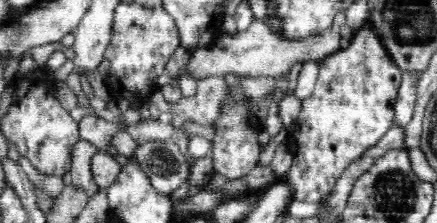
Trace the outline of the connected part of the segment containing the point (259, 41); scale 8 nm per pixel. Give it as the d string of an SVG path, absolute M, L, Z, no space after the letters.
M254 18L246 30L238 31L229 39L225 49L210 48L191 54L189 71L198 79L201 75L218 74L222 77L227 71L238 74L280 74L298 61L314 60L320 64L326 57L342 49L342 30L330 27L322 35L308 37L302 41L284 41L268 29L264 20Z

